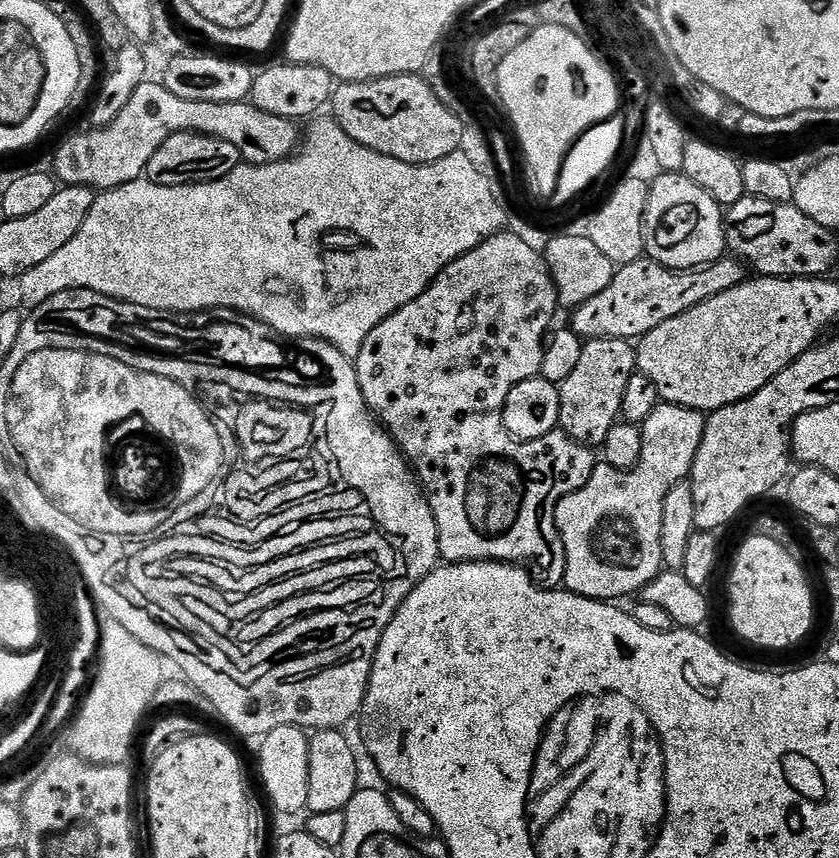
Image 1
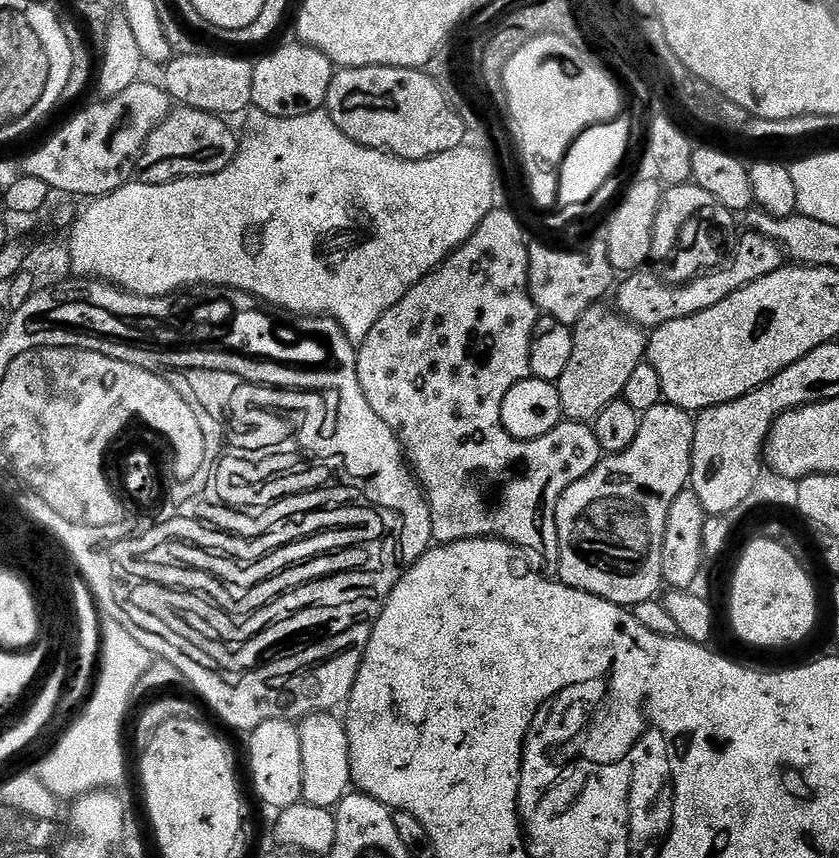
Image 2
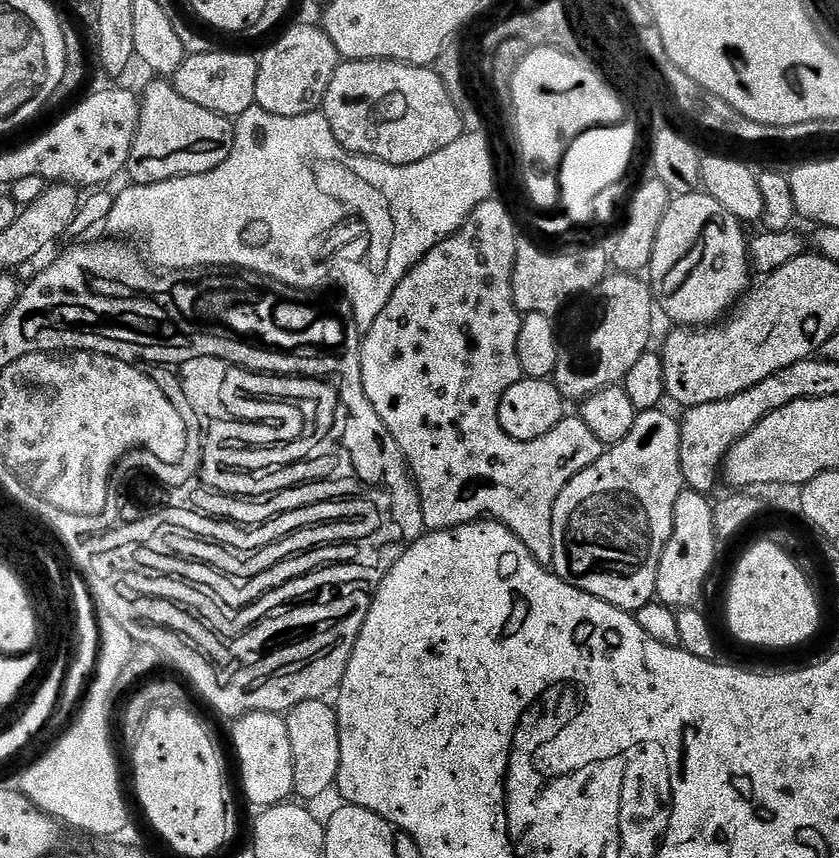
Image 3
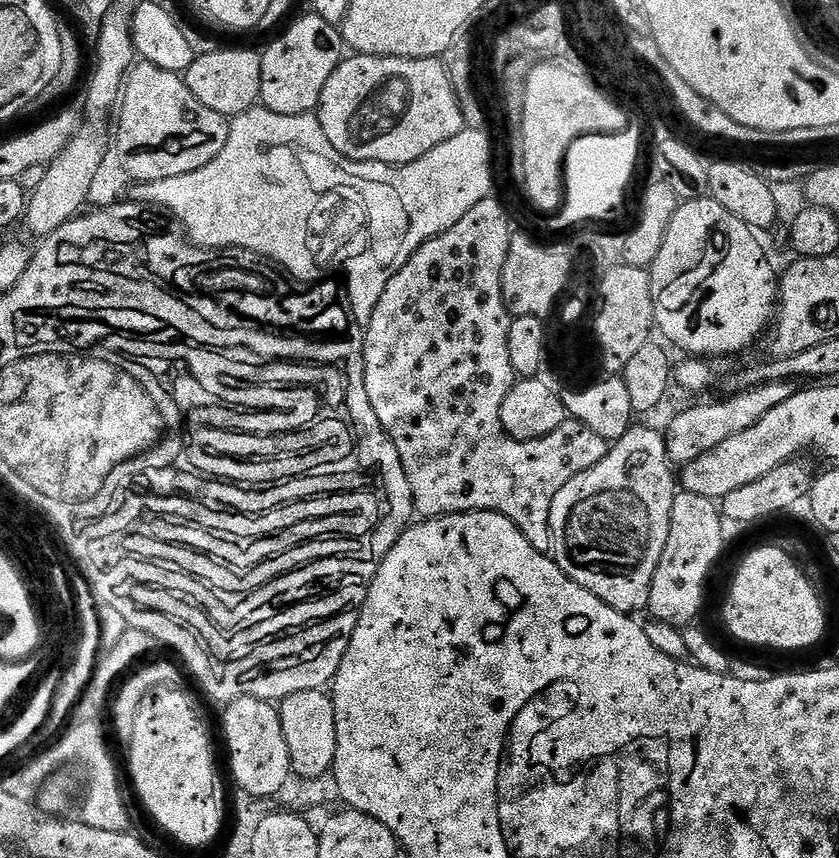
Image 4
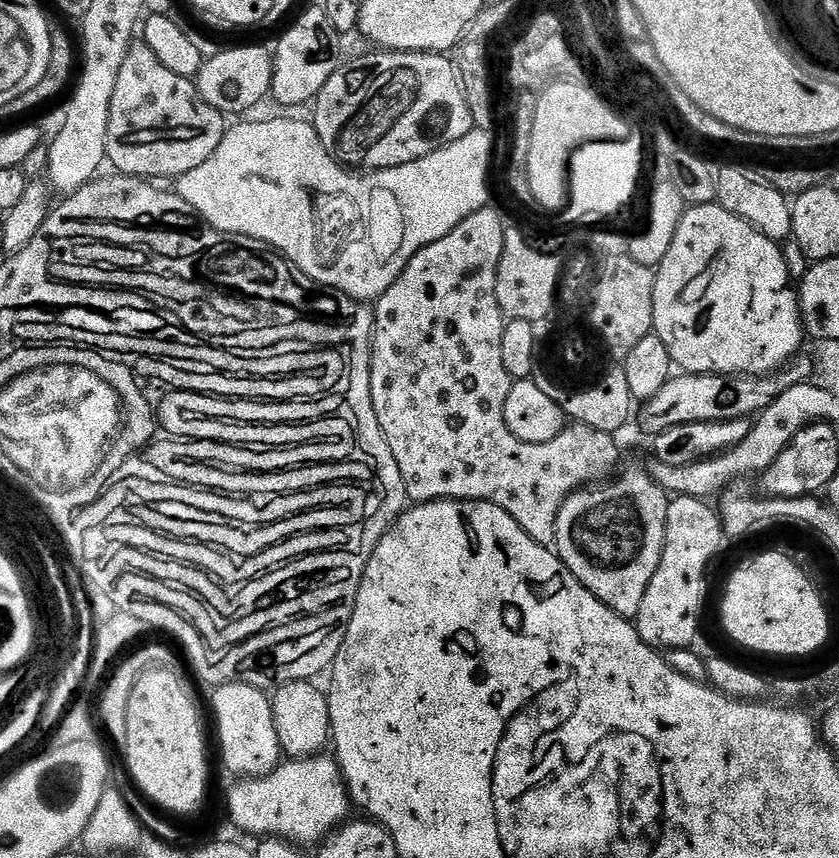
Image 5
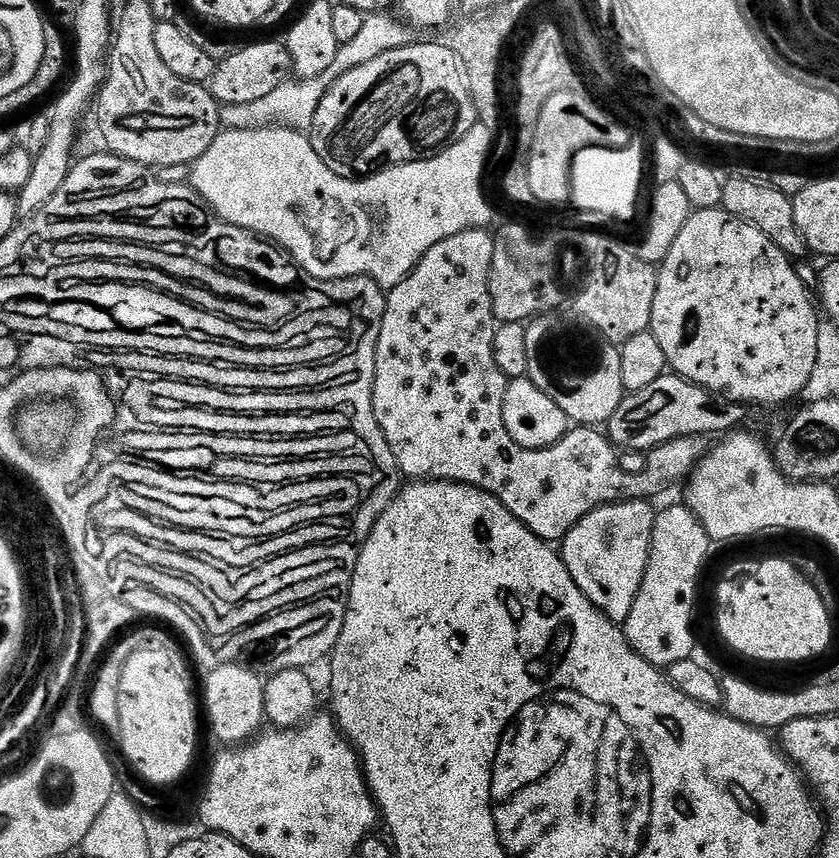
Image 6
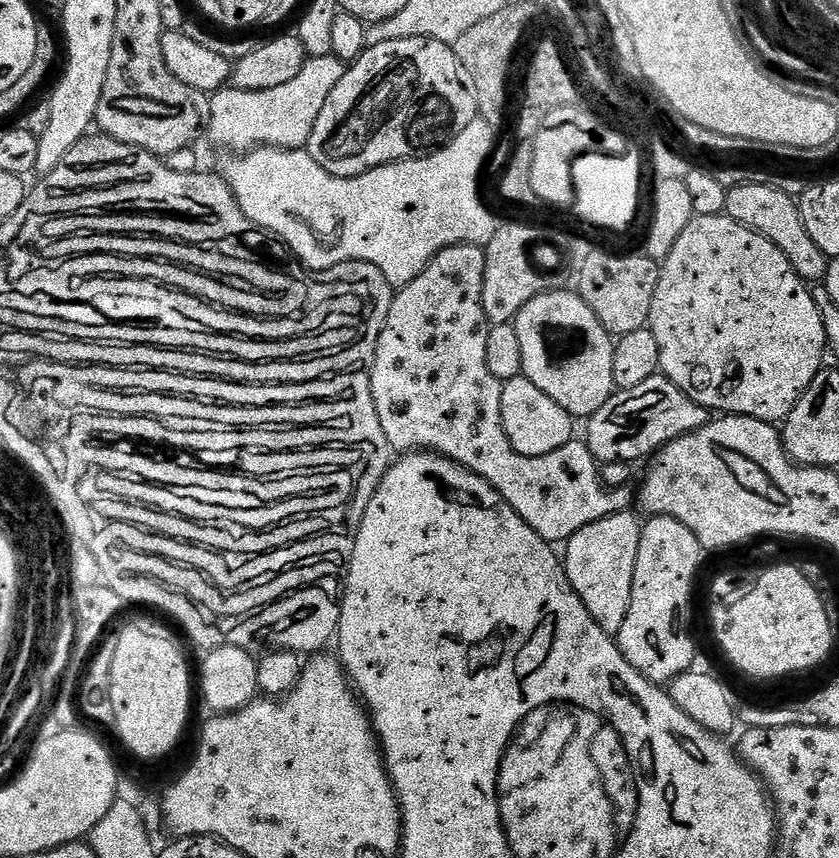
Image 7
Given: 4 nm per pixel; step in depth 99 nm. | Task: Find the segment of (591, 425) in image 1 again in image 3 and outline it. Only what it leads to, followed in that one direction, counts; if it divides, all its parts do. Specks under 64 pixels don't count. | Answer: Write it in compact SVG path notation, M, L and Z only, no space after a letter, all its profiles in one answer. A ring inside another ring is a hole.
M639 275L633 279L610 279L604 285L604 300L608 300L608 320L598 322L591 329L588 336L588 361L584 368L567 368L561 366L557 368L554 383L557 390L562 393L565 401L583 402L588 396L594 395L598 390L623 385L626 374L642 358L644 352L649 351L652 340L652 308L654 312L654 297L651 283Z

